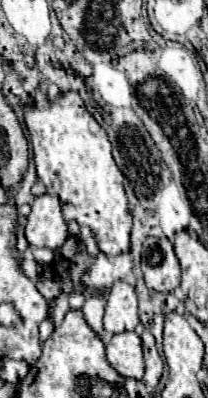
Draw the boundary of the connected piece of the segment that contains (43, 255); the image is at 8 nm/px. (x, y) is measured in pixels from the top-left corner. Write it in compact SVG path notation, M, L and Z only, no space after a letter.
M30 246L30 252L34 256L36 262L42 262L42 264L50 264L52 262L52 256L54 252L48 250L48 248L36 248L36 246Z

